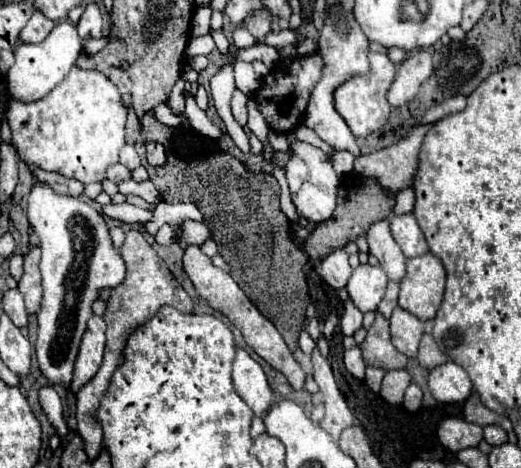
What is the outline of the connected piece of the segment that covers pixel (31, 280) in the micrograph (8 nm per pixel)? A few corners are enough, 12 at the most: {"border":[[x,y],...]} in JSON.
{"border":[[40,246],[24,258],[18,290],[30,314],[42,300]]}

